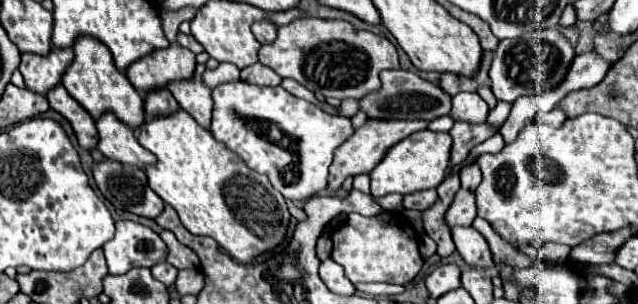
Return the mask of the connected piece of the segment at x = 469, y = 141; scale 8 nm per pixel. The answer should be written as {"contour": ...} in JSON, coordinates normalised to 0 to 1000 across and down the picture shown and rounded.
{"contour":[[[716,401],[707,428],[704,428],[707,454],[710,454],[710,480],[707,480],[707,533],[704,546],[723,546],[732,526],[732,507],[741,480],[754,474],[757,461],[763,461],[766,447],[773,447],[776,434],[766,428],[766,414],[757,408],[732,408],[732,401]]]}

